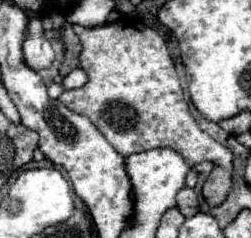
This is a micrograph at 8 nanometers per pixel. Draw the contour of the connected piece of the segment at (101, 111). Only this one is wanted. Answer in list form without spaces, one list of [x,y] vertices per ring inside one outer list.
[[[120,18],[116,22],[106,22],[100,26],[78,26],[72,24],[76,36],[80,38],[82,52],[80,52],[80,68],[86,70],[88,82],[82,88],[66,90],[58,100],[68,106],[70,110],[84,114],[90,118],[90,122],[102,132],[102,136],[114,146],[114,150],[122,156],[136,154],[150,148],[172,148],[186,160],[188,166],[196,166],[198,162],[212,162],[216,168],[210,172],[208,180],[204,182],[202,194],[208,206],[218,206],[226,200],[230,188],[232,188],[232,150],[212,140],[206,132],[200,130],[200,126],[194,122],[188,104],[184,100],[182,88],[180,88],[180,74],[178,64],[170,58],[170,52],[166,48],[164,38],[144,26],[138,18]]]

